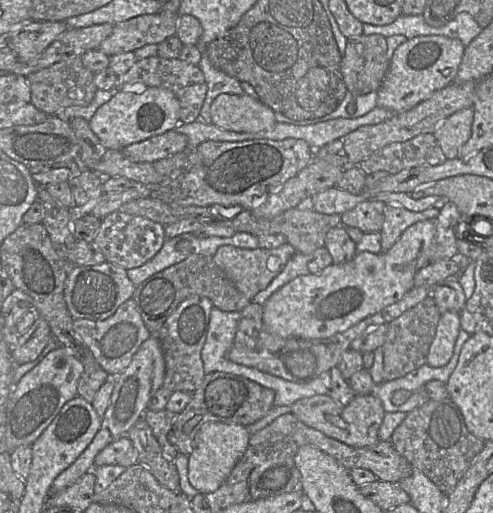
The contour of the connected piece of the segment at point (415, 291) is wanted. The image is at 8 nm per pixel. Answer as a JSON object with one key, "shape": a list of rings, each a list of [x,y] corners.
{"shape":[[[413,287],[396,303],[385,307],[380,312],[362,320],[346,331],[324,339],[281,337],[269,332],[263,323],[263,305],[251,302],[241,311],[241,319],[237,327],[233,345],[228,352],[228,359],[290,382],[308,383],[321,373],[337,367],[344,352],[351,347],[352,341],[357,337],[378,325],[389,324],[402,313],[431,295],[431,291],[432,289],[427,287]]]}

